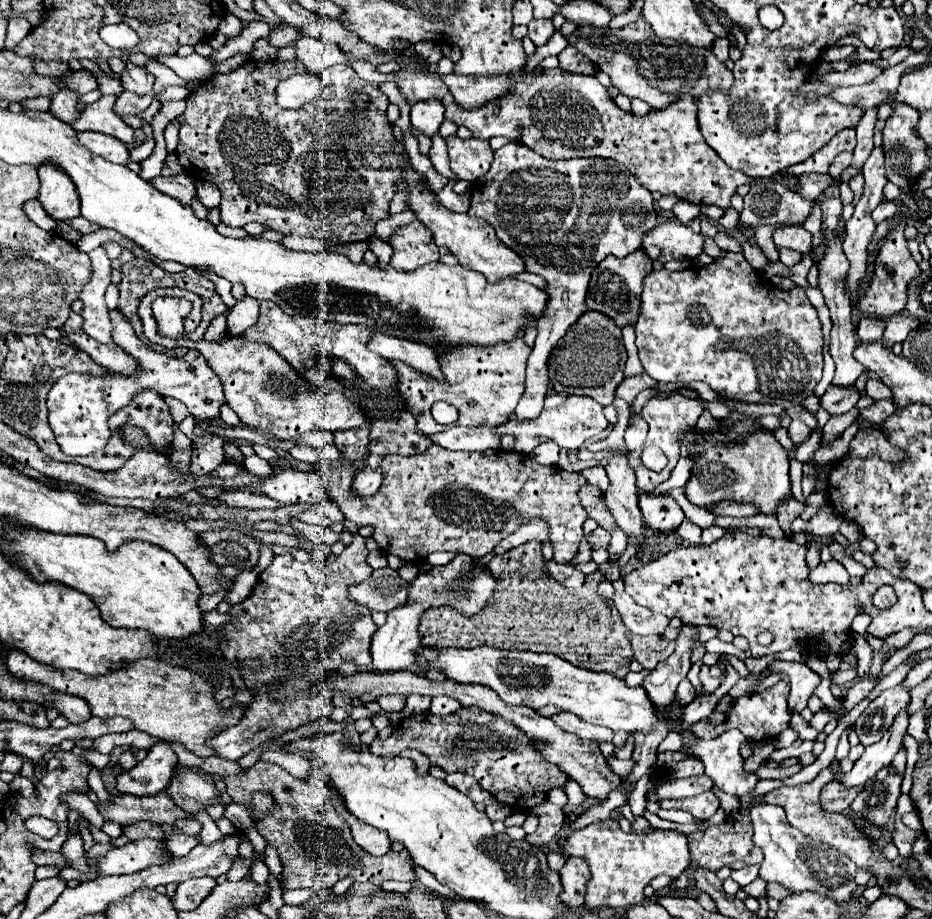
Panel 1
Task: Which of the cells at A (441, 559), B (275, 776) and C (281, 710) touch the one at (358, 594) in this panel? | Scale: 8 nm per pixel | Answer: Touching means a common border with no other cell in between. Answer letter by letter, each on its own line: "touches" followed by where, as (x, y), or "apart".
A: apart
B: apart
C: touches (355, 600)

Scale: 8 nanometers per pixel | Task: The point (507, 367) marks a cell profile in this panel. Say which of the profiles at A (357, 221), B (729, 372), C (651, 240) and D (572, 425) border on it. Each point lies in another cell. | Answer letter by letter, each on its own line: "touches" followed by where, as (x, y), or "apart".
A: apart
B: apart
C: apart
D: touches (503, 422)

